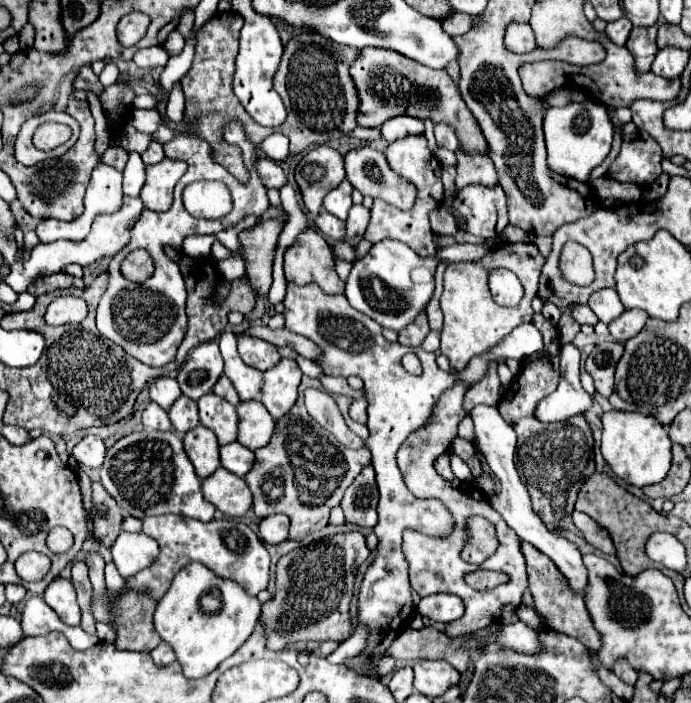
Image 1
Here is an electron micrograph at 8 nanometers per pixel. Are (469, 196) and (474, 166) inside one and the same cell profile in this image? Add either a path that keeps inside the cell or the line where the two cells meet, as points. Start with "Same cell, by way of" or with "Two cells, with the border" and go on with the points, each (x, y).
Two cells, with the border (457, 191), (461, 191), (465, 186), (468, 186), (469, 184), (483, 185), (487, 188), (494, 188), (496, 185), (499, 184)

